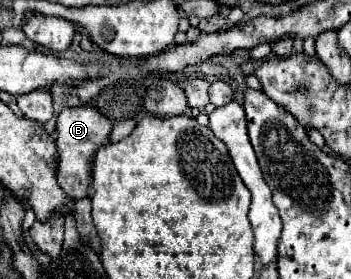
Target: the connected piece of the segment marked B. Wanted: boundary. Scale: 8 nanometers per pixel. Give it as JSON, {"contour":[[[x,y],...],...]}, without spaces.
{"contour":[[[65,107],[57,119],[57,151],[59,151],[59,165],[57,165],[57,183],[71,199],[89,197],[89,159],[97,151],[99,145],[107,143],[111,131],[111,121],[103,117],[93,107]]]}

